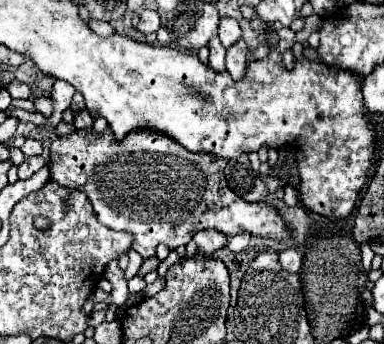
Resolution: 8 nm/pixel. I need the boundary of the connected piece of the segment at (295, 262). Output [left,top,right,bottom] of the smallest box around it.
[280,249,302,273]

